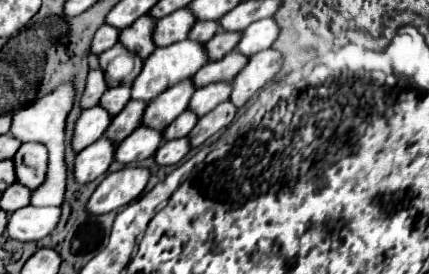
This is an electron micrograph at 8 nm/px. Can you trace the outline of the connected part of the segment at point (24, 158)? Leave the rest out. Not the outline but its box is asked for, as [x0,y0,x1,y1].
[16,143,48,189]

